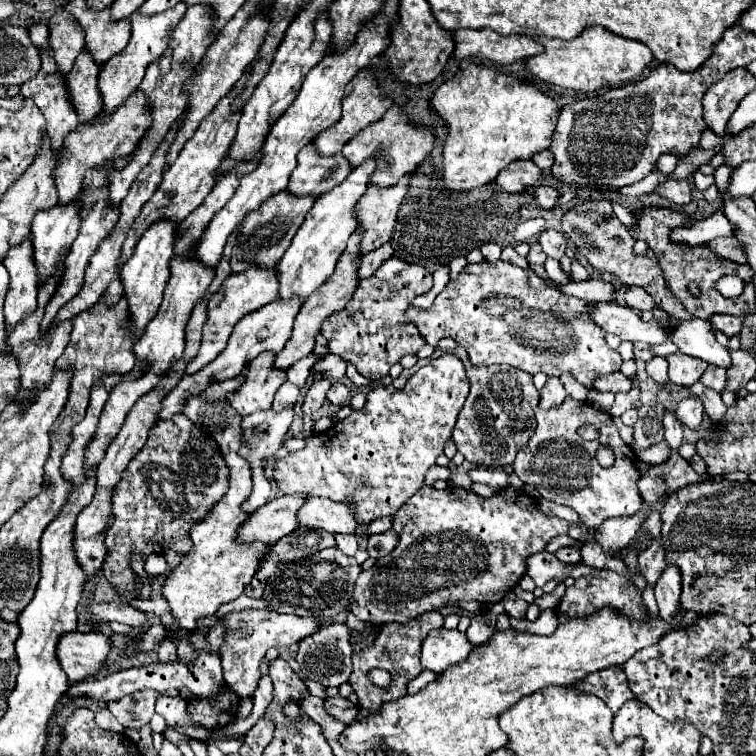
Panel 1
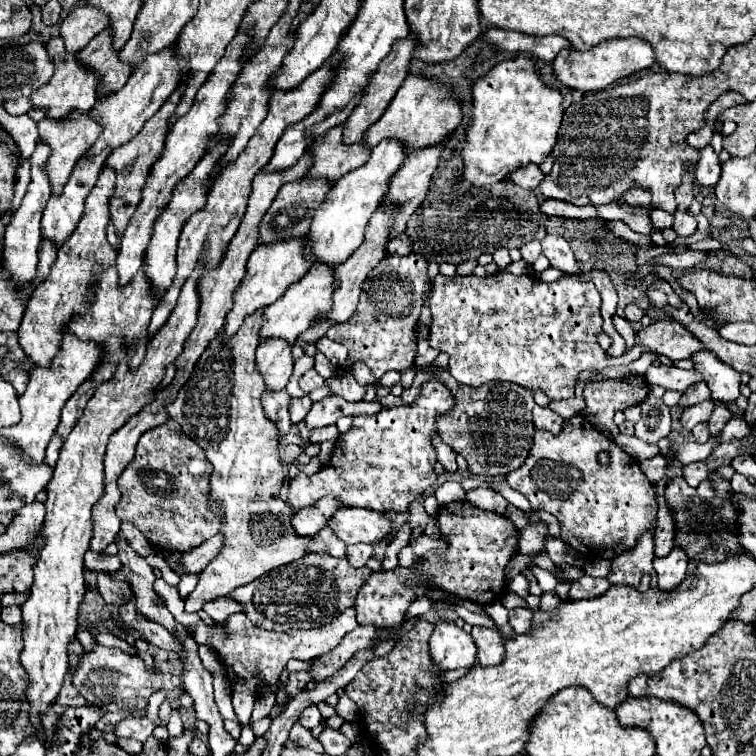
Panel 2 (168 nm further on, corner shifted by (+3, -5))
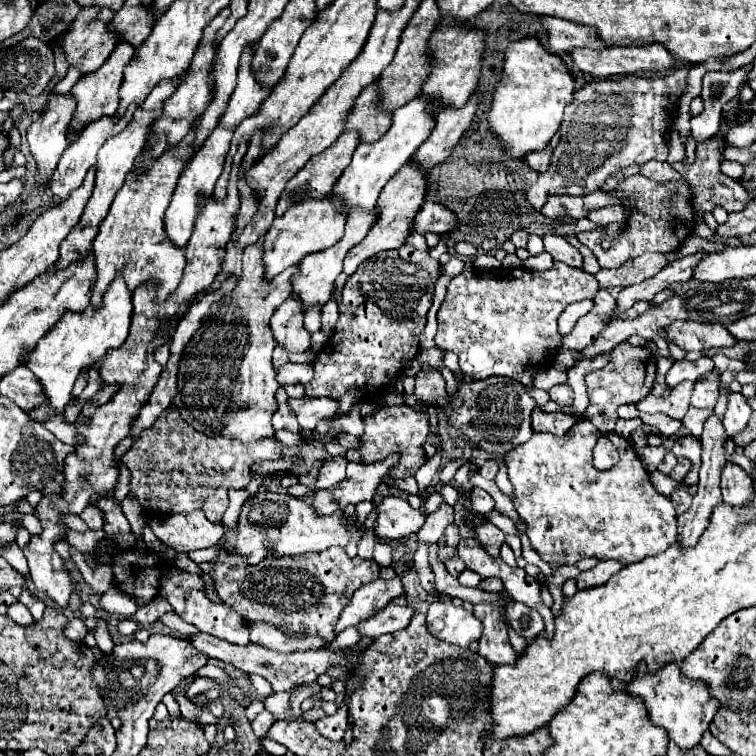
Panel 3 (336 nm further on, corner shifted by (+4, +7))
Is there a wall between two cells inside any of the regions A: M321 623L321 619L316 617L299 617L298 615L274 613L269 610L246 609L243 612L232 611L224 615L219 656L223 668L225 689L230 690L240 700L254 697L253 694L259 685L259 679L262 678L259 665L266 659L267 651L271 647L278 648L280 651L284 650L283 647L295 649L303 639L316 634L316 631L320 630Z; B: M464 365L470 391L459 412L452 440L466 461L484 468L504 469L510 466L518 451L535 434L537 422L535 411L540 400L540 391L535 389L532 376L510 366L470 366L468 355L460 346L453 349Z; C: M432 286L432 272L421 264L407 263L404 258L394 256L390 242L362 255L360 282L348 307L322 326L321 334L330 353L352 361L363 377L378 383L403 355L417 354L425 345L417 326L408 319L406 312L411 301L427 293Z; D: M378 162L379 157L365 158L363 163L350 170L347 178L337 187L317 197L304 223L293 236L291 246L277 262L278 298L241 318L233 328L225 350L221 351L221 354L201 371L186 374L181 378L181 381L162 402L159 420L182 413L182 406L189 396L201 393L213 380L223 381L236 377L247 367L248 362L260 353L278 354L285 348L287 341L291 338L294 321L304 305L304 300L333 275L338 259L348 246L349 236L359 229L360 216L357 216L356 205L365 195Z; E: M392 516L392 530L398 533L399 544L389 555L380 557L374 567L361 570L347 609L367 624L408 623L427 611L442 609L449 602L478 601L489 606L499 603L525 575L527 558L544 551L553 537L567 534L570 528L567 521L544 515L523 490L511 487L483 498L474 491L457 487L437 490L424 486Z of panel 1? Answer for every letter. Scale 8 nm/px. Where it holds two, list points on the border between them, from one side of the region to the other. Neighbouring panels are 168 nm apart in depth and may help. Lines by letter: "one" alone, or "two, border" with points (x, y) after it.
A: one
B: one
C: two, border (393, 256), (387, 258), (370, 275), (360, 278)
D: two, border (278, 298), (288, 298), (296, 294), (304, 299)
E: one

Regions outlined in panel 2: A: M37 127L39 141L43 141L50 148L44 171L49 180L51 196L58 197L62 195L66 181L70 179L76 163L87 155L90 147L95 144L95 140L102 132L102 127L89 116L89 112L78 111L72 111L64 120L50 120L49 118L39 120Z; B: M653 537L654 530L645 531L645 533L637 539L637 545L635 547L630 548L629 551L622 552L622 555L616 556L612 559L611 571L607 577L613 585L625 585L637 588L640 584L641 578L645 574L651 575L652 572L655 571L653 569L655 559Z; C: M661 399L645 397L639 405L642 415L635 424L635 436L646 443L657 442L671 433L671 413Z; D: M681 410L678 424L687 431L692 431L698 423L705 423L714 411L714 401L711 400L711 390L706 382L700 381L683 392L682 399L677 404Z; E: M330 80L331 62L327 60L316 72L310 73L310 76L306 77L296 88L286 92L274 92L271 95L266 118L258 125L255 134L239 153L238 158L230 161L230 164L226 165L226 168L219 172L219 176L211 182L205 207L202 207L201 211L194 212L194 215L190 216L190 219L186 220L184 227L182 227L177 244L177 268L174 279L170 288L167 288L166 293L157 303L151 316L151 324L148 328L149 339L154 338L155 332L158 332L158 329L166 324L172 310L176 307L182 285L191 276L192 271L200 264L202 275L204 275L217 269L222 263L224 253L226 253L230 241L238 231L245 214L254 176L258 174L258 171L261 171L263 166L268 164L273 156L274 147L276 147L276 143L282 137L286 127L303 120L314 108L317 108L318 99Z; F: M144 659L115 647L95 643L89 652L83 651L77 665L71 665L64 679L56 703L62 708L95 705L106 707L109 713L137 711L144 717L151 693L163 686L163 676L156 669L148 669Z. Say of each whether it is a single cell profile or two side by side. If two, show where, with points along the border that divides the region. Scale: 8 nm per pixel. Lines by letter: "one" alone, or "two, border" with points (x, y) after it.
A: one
B: one
C: one
D: two, border (710, 399), (694, 403), (682, 409)
E: one
F: two, border (69, 670), (71, 683), (89, 704)

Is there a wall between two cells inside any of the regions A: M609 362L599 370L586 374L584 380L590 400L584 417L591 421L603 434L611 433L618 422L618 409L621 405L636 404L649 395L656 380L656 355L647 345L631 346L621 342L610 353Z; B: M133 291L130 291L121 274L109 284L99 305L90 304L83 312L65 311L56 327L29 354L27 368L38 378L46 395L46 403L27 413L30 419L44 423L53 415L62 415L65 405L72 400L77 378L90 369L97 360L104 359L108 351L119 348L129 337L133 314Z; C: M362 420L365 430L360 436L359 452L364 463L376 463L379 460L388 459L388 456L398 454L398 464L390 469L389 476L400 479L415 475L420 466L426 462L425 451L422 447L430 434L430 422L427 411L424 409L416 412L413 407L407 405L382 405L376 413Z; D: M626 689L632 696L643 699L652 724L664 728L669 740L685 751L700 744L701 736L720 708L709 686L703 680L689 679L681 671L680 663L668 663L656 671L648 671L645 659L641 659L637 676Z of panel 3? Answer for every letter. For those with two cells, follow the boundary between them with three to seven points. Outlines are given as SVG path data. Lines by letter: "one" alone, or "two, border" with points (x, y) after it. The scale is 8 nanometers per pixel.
A: one
B: one
C: one
D: one

